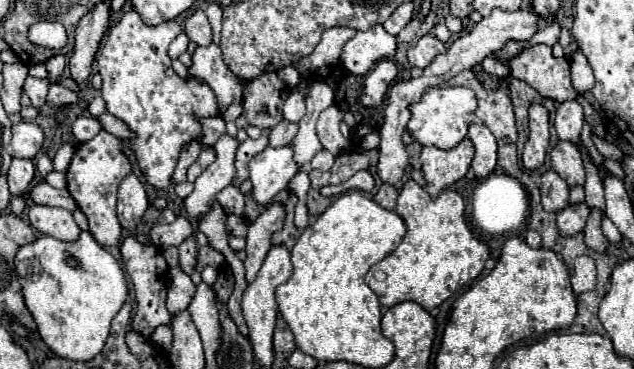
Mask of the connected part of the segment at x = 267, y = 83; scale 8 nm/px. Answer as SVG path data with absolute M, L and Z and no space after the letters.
M263 73L245 85L243 93L243 115L237 117L235 125L239 129L249 127L275 127L283 115L281 107L287 97L287 85L277 77L277 73Z

